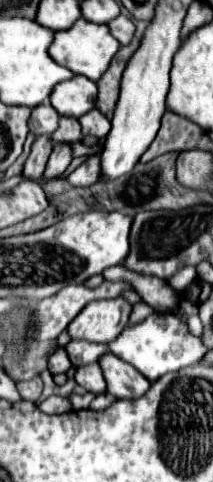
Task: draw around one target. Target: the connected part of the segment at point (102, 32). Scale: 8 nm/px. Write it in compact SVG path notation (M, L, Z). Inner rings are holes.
M80 18L76 26L56 32L56 38L52 40L52 46L48 48L48 54L60 66L66 66L74 74L82 74L90 78L92 82L96 82L108 70L110 60L118 52L118 48L120 48L120 42L110 34L106 24L94 24L94 22L86 22L84 18Z

